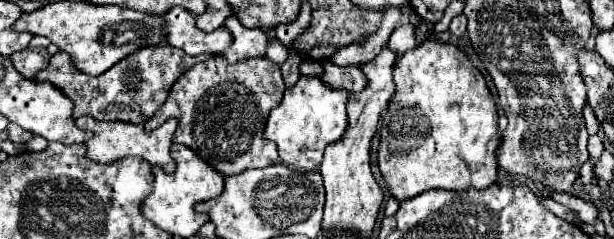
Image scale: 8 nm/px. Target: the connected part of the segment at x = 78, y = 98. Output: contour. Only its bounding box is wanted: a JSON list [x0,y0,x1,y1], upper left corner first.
[35,43,213,125]

